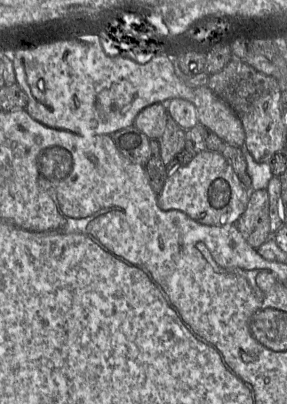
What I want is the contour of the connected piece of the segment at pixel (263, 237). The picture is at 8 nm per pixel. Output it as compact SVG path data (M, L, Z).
M266 189L250 192L247 207L236 226L245 241L254 249L271 237L269 196Z

